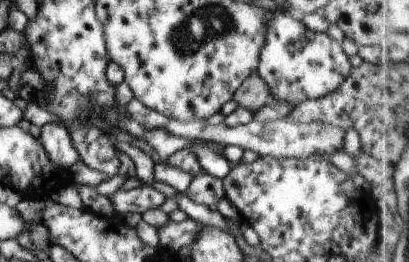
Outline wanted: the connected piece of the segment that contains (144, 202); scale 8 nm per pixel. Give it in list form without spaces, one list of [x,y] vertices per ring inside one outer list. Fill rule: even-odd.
[[[141,185],[133,190],[124,190],[122,187],[107,196],[115,208],[115,212],[122,217],[126,213],[143,214],[147,210],[160,208],[165,197],[154,187]]]

